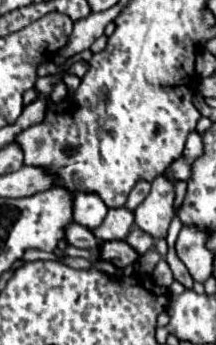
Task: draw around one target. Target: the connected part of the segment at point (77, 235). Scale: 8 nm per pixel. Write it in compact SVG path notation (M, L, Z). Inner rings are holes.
M71 223L71 225L67 225L67 229L63 229L65 231L65 241L69 243L69 245L73 245L73 247L81 247L81 249L89 249L89 251L95 251L97 247L99 247L99 239L87 229L87 227L83 227L83 225L79 225L79 223Z

